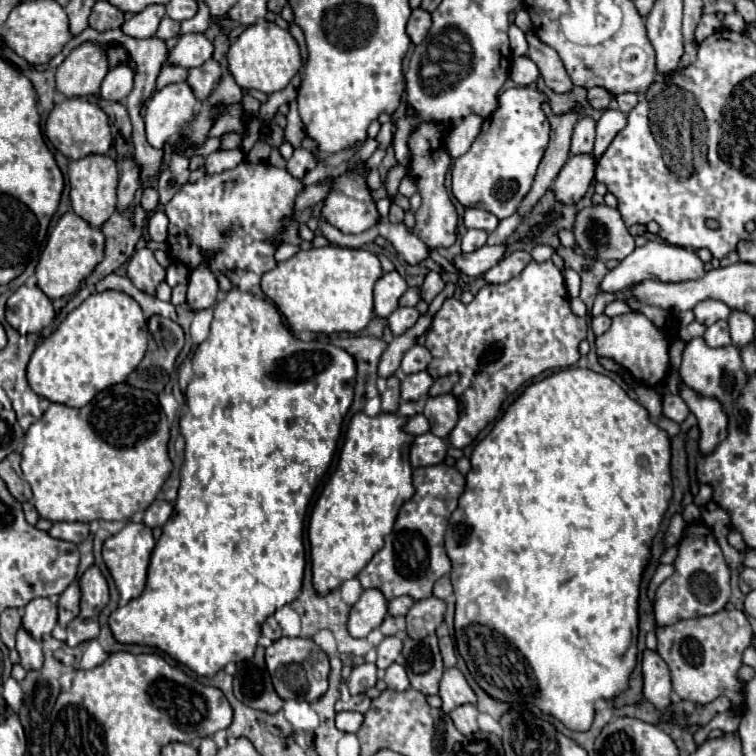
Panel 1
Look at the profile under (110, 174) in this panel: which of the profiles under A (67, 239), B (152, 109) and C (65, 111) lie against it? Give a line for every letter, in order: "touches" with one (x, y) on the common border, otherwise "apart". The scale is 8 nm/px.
A: touches (84, 219)
B: apart
C: touches (88, 155)

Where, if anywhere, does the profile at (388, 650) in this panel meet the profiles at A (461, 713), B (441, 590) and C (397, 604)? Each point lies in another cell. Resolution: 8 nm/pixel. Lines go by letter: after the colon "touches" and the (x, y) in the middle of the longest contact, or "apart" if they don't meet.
A: apart
B: apart
C: apart

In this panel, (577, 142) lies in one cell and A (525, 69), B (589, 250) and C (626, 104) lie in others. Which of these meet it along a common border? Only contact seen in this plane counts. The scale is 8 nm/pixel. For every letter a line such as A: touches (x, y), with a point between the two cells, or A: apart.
A: apart
B: apart
C: apart

